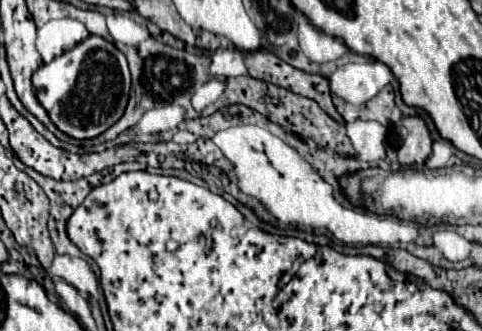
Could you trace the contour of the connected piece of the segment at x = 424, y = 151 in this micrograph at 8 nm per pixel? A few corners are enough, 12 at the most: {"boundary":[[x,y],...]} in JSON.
{"boundary":[[419,116],[403,118],[407,138],[397,148],[401,166],[423,168],[431,136]]}

